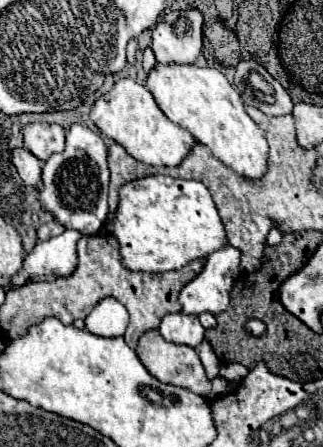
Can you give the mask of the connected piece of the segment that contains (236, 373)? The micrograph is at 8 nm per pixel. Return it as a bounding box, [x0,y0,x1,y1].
[220,363,248,383]

